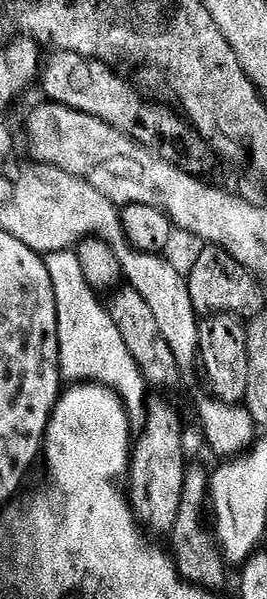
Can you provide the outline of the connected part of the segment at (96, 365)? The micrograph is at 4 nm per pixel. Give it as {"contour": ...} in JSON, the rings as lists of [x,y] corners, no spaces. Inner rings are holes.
{"contour":[[[76,248],[46,253],[44,259],[47,275],[51,275],[51,287],[55,287],[62,378],[69,383],[92,383],[114,389],[129,413],[130,422],[144,422],[147,386],[139,371],[139,363],[131,359],[131,351],[127,351],[123,335],[119,327],[115,327],[115,319],[111,319],[106,302],[91,287],[91,283],[87,283],[83,267],[79,267]]]}

